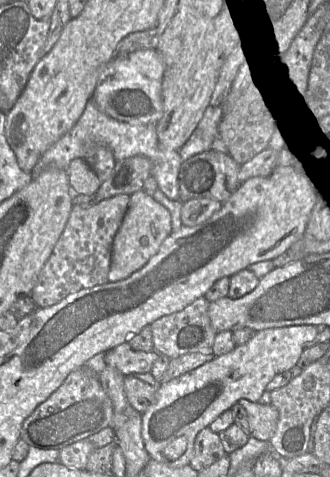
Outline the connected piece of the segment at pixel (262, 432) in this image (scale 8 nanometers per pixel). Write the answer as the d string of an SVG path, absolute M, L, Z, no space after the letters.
M240 399L238 403L245 408L248 414L250 436L269 441L275 432L279 418L277 408L271 404L252 402L247 399Z

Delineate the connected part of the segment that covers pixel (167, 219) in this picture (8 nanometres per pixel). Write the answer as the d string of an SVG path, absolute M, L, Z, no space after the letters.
M139 190L130 195L128 210L113 242L109 281L123 280L141 269L158 252L171 232L171 215L162 204L145 190Z

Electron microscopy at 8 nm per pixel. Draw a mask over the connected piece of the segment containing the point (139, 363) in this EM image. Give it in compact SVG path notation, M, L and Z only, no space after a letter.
M124 342L105 353L104 361L107 366L120 371L124 376L137 373L148 373L157 359L156 350L151 352L135 351Z

